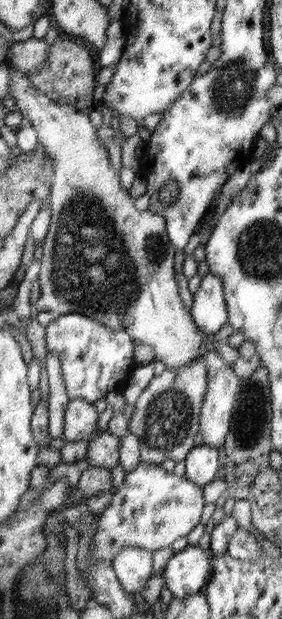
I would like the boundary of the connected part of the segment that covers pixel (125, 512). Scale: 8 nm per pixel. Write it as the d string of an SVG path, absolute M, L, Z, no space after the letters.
M142 462L134 470L126 473L126 478L120 488L116 489L112 499L100 514L98 523L93 530L92 551L90 556L94 560L114 561L114 556L124 546L138 546L142 549L157 550L171 547L172 543L180 537L186 537L194 528L200 525L202 509L205 499L202 486L192 483L185 475L177 476L168 473L159 463Z

